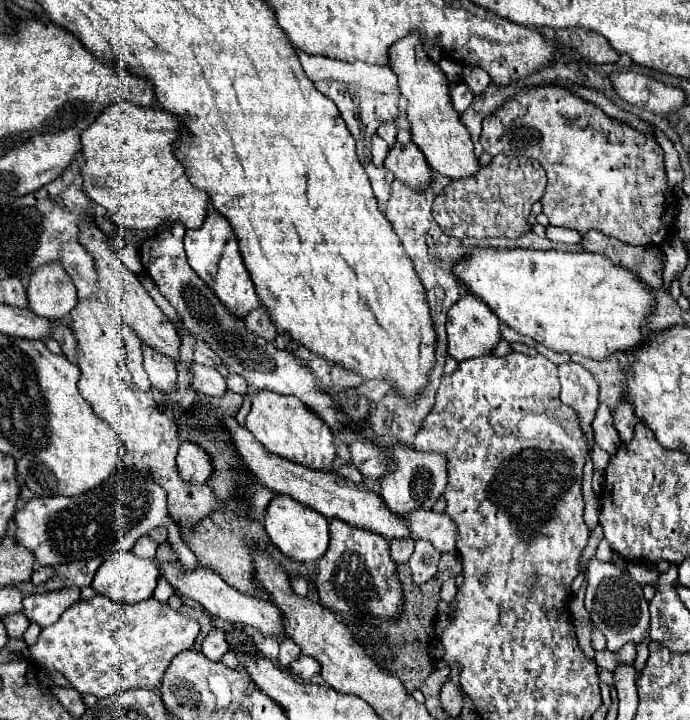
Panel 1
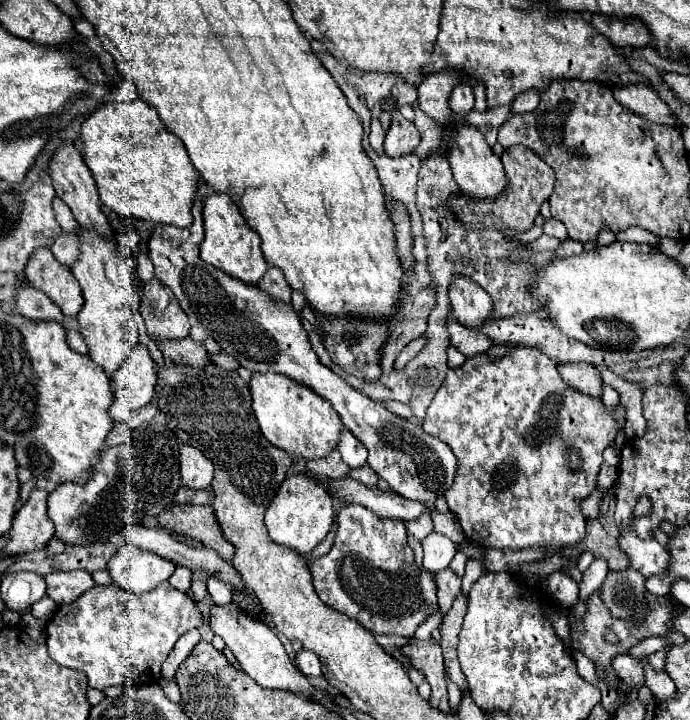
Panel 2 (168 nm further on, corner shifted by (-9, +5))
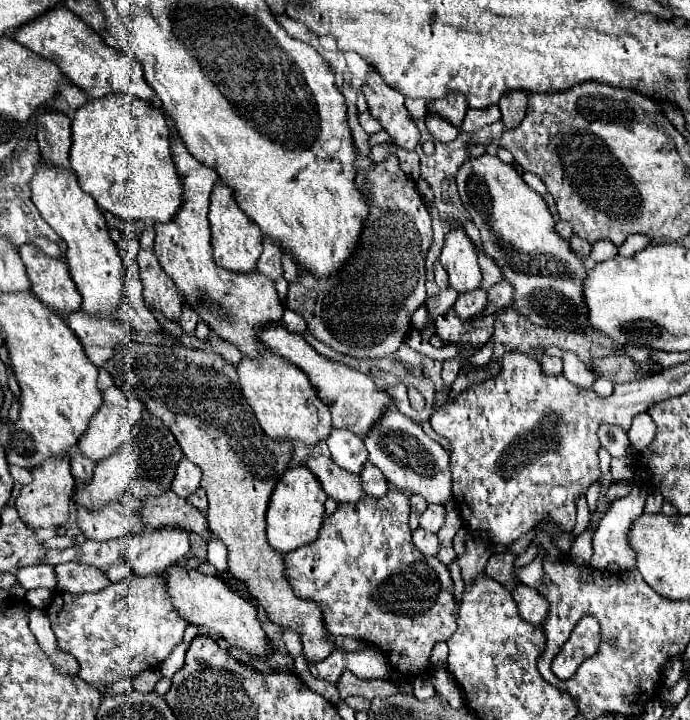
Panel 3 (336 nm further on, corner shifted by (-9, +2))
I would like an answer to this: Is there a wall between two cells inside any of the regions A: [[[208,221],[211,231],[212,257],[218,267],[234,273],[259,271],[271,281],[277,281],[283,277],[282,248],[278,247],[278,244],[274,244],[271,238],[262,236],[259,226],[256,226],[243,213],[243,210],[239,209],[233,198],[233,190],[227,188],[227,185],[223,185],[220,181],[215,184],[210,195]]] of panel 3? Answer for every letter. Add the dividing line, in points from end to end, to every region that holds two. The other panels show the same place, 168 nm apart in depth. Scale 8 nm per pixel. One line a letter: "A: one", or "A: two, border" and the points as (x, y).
A: two, border (264, 237), (262, 239), (263, 247), (261, 254), (256, 261), (257, 270)

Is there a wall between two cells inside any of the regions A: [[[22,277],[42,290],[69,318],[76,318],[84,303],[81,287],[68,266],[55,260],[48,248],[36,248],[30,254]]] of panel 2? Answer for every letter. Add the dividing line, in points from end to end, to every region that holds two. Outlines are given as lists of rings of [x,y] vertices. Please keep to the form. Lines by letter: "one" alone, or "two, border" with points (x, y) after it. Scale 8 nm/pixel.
A: one

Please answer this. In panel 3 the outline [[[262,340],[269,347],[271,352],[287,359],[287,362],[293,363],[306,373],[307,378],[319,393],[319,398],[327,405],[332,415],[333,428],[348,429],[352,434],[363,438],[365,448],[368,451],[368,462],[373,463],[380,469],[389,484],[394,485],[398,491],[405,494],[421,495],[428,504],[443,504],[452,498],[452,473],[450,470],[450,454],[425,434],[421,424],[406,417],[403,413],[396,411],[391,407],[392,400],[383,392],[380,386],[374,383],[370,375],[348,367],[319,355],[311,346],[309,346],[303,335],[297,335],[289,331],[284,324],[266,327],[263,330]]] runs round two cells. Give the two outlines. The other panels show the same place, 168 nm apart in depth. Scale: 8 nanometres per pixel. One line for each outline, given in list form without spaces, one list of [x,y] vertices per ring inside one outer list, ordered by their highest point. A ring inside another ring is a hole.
[[[284,324],[266,327],[262,340],[271,352],[287,359],[306,373],[307,378],[319,393],[319,398],[327,405],[332,415],[333,428],[348,429],[359,438],[365,438],[370,429],[378,422],[381,414],[391,407],[392,400],[374,383],[370,375],[319,355],[309,346],[303,335],[289,331]]]
[[[392,408],[387,409],[363,438],[368,462],[380,469],[385,480],[398,491],[421,495],[428,504],[443,504],[452,498],[450,454],[423,431],[421,424],[410,417]]]

